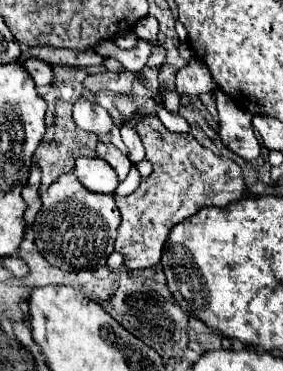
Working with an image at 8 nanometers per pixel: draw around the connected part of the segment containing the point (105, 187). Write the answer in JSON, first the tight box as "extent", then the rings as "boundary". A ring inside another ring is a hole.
{"extent":[75,157,119,193],"boundary":[[[79,157],[75,175],[93,193],[113,193],[119,185],[115,169],[99,157]]]}

